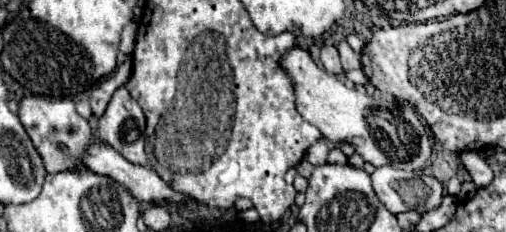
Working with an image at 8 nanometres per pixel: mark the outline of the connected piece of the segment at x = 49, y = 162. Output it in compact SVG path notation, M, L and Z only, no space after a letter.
M39 95L25 97L19 101L19 119L21 119L27 135L31 137L35 149L39 151L47 173L71 171L77 165L81 165L85 151L91 145L93 131L91 131L87 119L83 119L75 111L73 101L67 101L67 99L49 101L49 99L39 97Z

